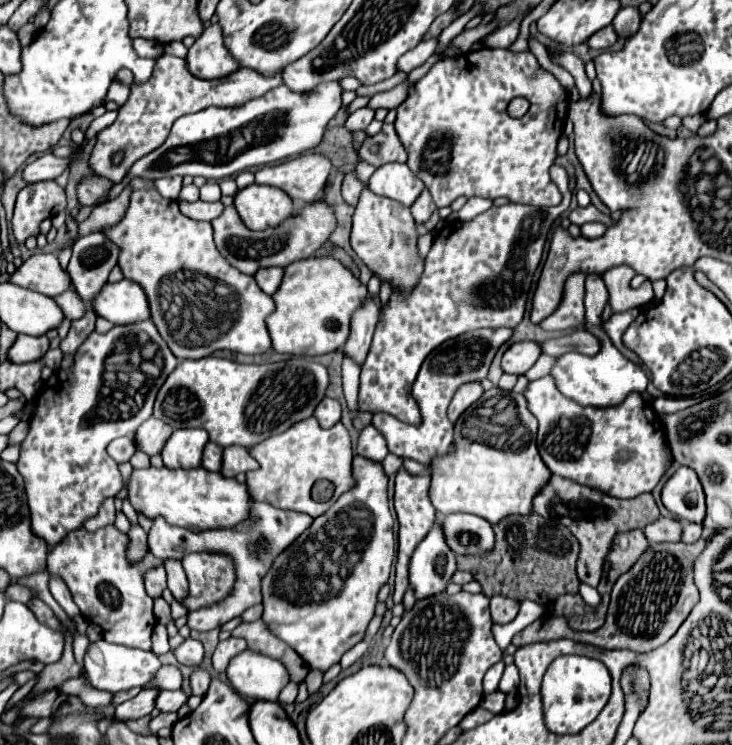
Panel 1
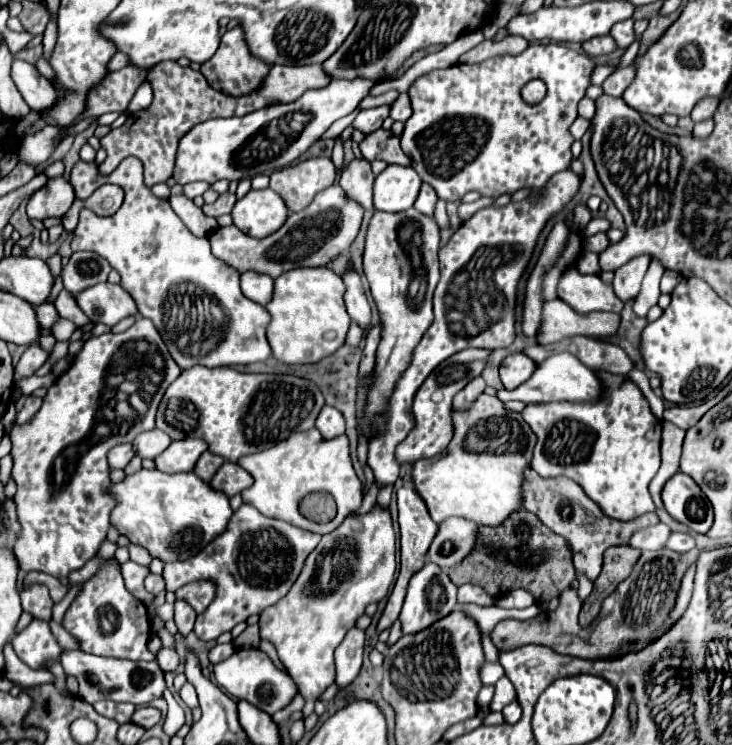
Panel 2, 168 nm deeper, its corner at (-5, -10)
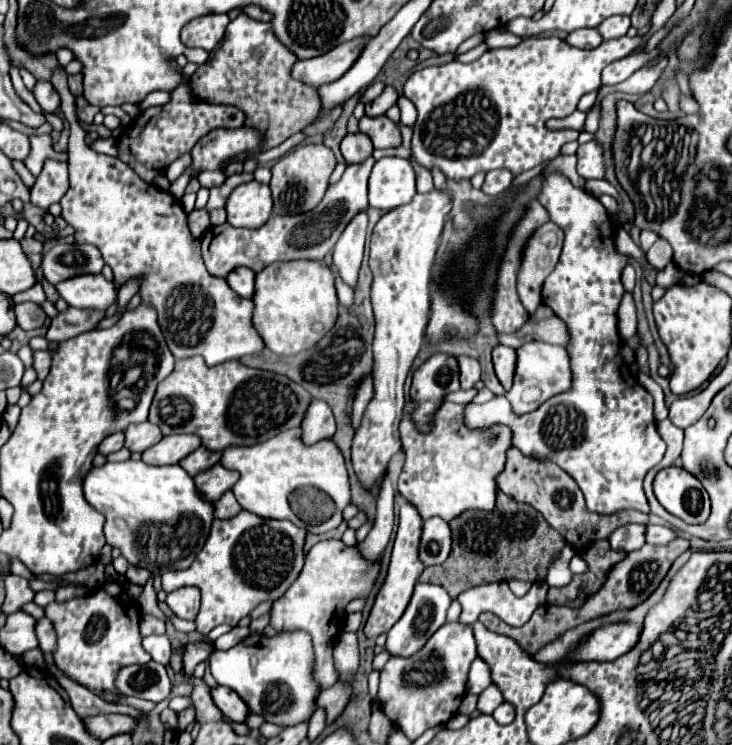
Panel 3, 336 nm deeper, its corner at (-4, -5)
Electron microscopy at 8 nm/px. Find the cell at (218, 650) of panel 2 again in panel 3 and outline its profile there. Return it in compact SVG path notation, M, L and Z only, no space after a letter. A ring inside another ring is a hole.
M198 642L198 644L188 644L186 650L186 658L184 658L184 670L192 672L196 668L196 664L208 660L208 656L212 654L214 644L212 642Z

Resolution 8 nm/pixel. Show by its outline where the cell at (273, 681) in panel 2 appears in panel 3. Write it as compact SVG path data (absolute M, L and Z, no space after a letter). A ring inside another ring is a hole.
M290 632L290 634L272 636L272 638L264 634L250 634L246 640L242 640L234 648L214 650L210 656L210 672L220 686L232 688L248 704L248 708L256 714L262 714L266 722L274 722L282 726L294 726L302 720L308 720L314 712L318 686L312 680L312 664L314 664L312 640L310 640L310 634L306 632Z

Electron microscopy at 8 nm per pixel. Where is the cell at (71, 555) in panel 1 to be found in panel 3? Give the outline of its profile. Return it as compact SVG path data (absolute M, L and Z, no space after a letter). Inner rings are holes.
M106 580L100 590L90 592L82 598L72 598L68 602L52 602L46 606L46 618L54 624L54 630L58 634L58 646L54 652L54 662L66 672L68 678L74 682L90 688L94 694L102 696L108 702L116 702L118 690L114 688L114 676L116 670L128 664L146 664L150 662L150 654L142 648L142 634L140 634L140 618L128 618L126 608L132 604L132 600L126 596L124 588L112 588L112 580Z

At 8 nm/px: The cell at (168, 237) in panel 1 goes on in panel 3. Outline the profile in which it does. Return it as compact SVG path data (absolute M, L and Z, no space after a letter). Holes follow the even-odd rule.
M76 114L66 116L70 122L70 144L68 144L68 170L70 170L70 188L60 200L62 218L74 228L74 240L78 244L94 244L106 264L114 270L114 282L124 286L132 278L140 278L138 294L144 306L150 306L158 312L158 322L166 344L174 358L190 358L200 354L208 366L222 364L226 360L238 360L248 354L258 354L264 350L264 342L258 332L254 332L252 314L254 302L238 298L230 290L224 278L212 276L202 262L200 240L192 236L188 228L186 212L178 198L170 192L156 188L154 184L142 182L130 166L120 162L114 156L98 154L86 144L86 132L76 122Z

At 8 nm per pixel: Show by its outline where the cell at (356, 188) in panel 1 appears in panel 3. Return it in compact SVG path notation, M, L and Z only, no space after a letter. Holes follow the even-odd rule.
M356 132L356 134L346 134L346 138L340 144L342 156L346 164L362 164L366 158L372 156L372 142L366 134Z

